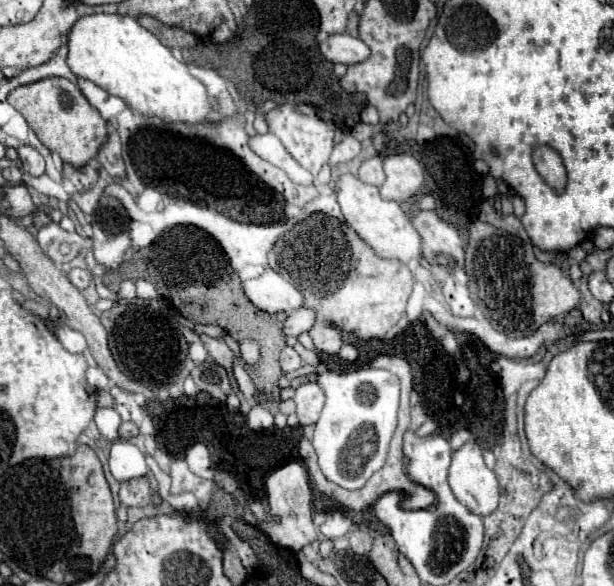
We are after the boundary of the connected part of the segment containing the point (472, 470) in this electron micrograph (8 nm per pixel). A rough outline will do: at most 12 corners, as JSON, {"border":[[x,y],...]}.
{"border":[[475,440],[453,452],[449,486],[477,516],[499,502],[499,482]]}

